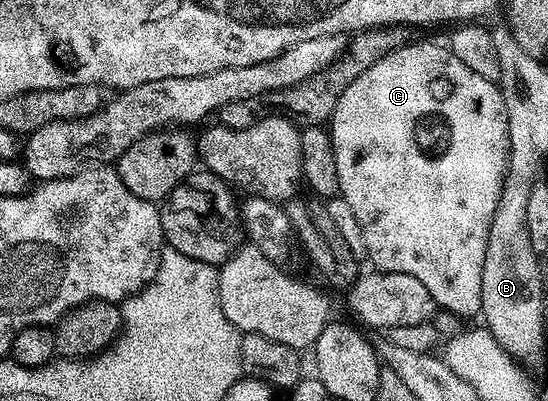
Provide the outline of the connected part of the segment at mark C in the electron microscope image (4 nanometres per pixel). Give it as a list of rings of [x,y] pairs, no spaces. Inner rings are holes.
[[[420,41],[417,45],[409,43],[386,55],[386,59],[378,59],[370,71],[362,71],[362,75],[358,75],[358,79],[354,79],[354,83],[342,91],[336,109],[332,112],[330,132],[338,163],[339,196],[350,203],[350,208],[358,218],[358,227],[362,227],[367,260],[372,260],[376,264],[373,266],[382,273],[414,275],[414,279],[420,280],[428,289],[440,309],[449,309],[465,319],[475,318],[480,312],[482,259],[486,255],[486,239],[503,189],[504,174],[508,169],[508,117],[499,84],[482,79],[482,75],[470,71],[470,67],[466,67],[466,63],[462,63],[462,59],[458,59],[458,55],[454,55],[447,44],[435,45],[432,41]]]

